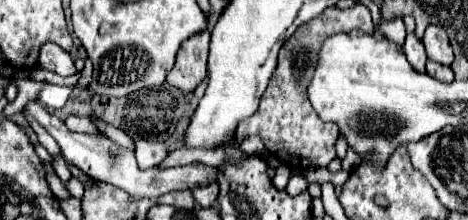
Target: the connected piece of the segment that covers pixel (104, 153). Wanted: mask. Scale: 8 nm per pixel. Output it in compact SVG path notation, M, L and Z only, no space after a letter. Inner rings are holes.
M30 100L24 108L22 114L30 114L34 116L40 126L46 128L46 132L60 144L62 154L68 162L76 164L78 168L82 168L86 174L94 176L100 182L108 182L114 184L122 190L126 190L130 196L136 198L160 198L162 194L168 194L172 190L194 190L198 186L208 186L210 182L216 182L218 176L222 174L222 170L218 166L206 166L202 162L194 162L194 164L186 164L186 166L176 166L176 168L164 168L164 170L138 170L136 166L136 158L130 150L122 148L120 144L114 144L108 138L100 138L100 136L88 136L88 134L78 134L78 132L70 132L64 122L60 118L56 118L54 114L48 114L48 110L38 102L38 100ZM116 154L116 158L112 160L112 156Z

